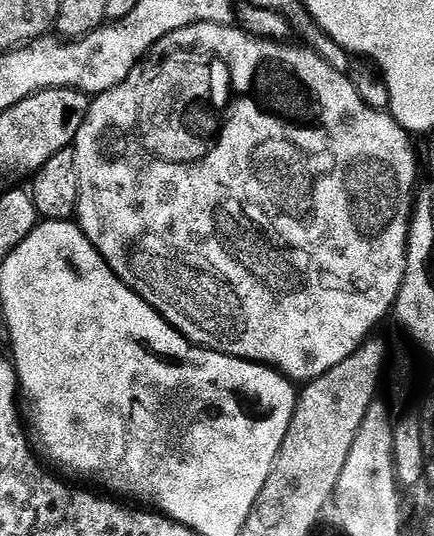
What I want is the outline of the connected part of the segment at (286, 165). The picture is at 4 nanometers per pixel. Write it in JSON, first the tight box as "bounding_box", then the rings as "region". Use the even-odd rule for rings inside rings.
{"bounding_box":[73,25,415,384],"region":[[[238,25],[218,26],[211,30],[215,38],[223,38],[223,56],[234,71],[235,87],[249,92],[240,102],[235,102],[231,122],[219,150],[203,150],[195,158],[171,160],[153,150],[73,150],[73,169],[79,184],[77,225],[87,237],[88,243],[103,257],[107,267],[119,277],[119,281],[148,302],[178,334],[182,334],[194,346],[205,350],[219,350],[246,362],[259,362],[270,366],[280,374],[303,384],[320,378],[326,370],[341,364],[354,350],[368,341],[374,326],[383,320],[380,314],[390,310],[387,304],[396,305],[395,287],[400,287],[400,274],[405,272],[405,258],[400,256],[398,265],[382,259],[382,242],[385,230],[397,215],[395,205],[407,198],[406,190],[415,182],[415,154],[411,151],[412,139],[400,129],[398,123],[386,113],[371,109],[363,102],[356,83],[343,74],[334,74],[327,62],[294,50],[290,44],[275,44],[249,35]],[[281,80],[289,86],[255,86],[255,82]]]}

